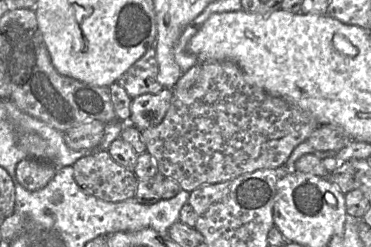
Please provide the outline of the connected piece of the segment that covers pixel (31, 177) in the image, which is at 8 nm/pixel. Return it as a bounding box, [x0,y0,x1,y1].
[16,157,57,191]

